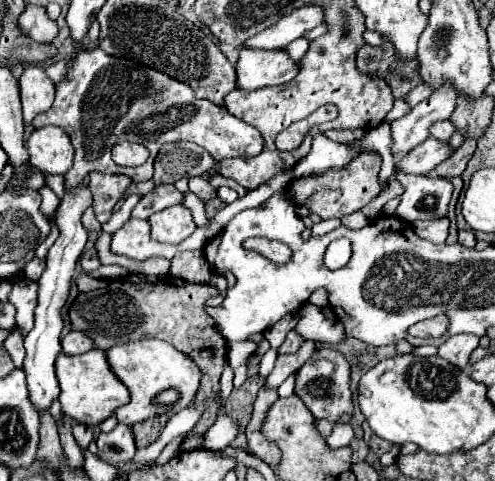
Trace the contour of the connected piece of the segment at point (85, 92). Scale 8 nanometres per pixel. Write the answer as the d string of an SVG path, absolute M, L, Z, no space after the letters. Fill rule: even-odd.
M94 48L94 50L82 50L78 56L74 56L74 58L72 58L72 62L70 62L70 66L68 66L68 80L56 86L56 98L54 98L52 108L50 108L48 112L40 114L38 118L34 118L34 122L32 122L32 124L34 124L34 128L42 128L42 126L48 126L48 124L54 124L54 126L58 126L58 128L66 130L66 134L70 136L72 146L74 146L74 150L76 150L76 158L74 158L74 166L72 166L72 168L68 170L68 174L66 174L66 188L76 186L76 184L78 184L78 182L80 182L80 180L82 180L88 172L92 172L92 170L100 170L100 172L108 172L108 174L126 174L126 176L130 176L130 178L132 178L132 182L134 182L134 184L144 182L144 180L150 180L150 178L152 178L152 164L154 164L154 158L156 158L158 150L160 150L164 144L168 144L168 142L184 142L184 140L194 142L194 144L198 144L198 146L206 148L206 150L214 156L214 160L216 160L216 162L220 162L222 158L256 156L256 154L262 150L262 146L264 146L264 140L262 140L260 132L258 132L254 126L250 126L250 124L246 124L246 122L242 122L242 120L236 120L236 116L232 116L230 112L226 112L226 108L224 108L224 106L216 106L216 104L210 104L210 100L200 100L200 98L196 98L196 96L194 96L194 90L192 90L188 84L182 84L180 80L174 80L172 76L166 76L164 72L158 72L158 70L154 70L154 68L142 68L140 64L132 64L132 62L126 62L126 60L122 62L122 58L108 56L108 54L106 54L104 50L100 50L100 48ZM144 122L152 124L152 126L154 126L154 130L150 130L150 128L142 130L142 128L144 128ZM118 140L130 140L130 142L142 142L142 144L146 144L146 146L150 148L150 158L148 158L148 162L146 162L146 164L142 164L142 166L138 166L138 168L122 168L122 166L116 166L116 164L110 160L110 148L112 148Z

